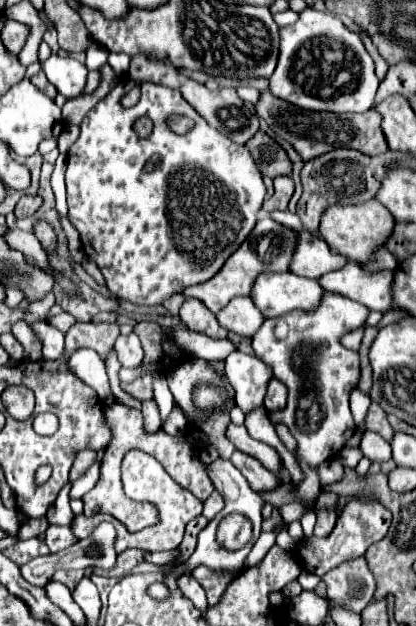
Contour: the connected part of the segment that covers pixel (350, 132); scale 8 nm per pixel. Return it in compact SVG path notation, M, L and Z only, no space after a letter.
M269 90L261 92L261 100L255 104L259 118L263 118L277 136L285 138L293 144L293 148L303 156L303 160L313 160L319 154L327 154L339 148L359 150L367 156L377 156L389 150L385 134L381 130L381 114L375 110L367 110L365 114L335 114L335 112L311 112L301 110L289 102L281 102L281 98L273 98Z

